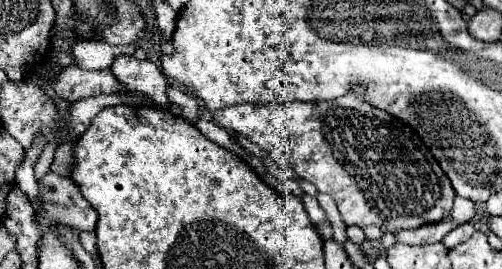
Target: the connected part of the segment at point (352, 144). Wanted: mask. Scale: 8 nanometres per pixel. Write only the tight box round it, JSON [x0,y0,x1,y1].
[215,94,455,240]

